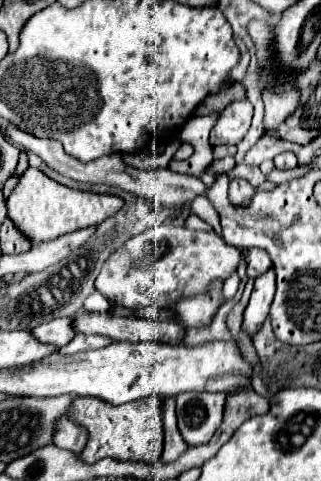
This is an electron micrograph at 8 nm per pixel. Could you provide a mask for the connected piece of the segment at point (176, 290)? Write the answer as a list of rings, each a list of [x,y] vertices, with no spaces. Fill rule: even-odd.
[[[157,226],[133,236],[119,250],[115,250],[103,264],[95,286],[103,296],[113,298],[125,308],[165,308],[183,296],[207,292],[215,278],[227,280],[237,266],[239,250],[229,246],[217,232]]]

